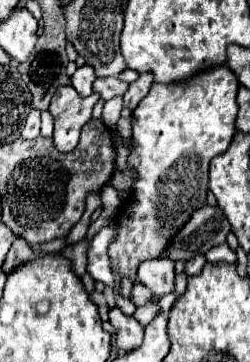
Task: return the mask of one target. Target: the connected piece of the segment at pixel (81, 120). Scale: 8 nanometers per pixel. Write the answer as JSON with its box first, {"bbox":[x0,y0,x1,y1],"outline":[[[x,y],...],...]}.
{"bbox":[50,85,100,153],"outline":[[[72,85],[56,91],[56,97],[50,101],[50,115],[54,117],[54,145],[68,153],[78,145],[80,129],[92,119],[92,107],[100,99],[98,93],[90,97],[80,97]]]}

